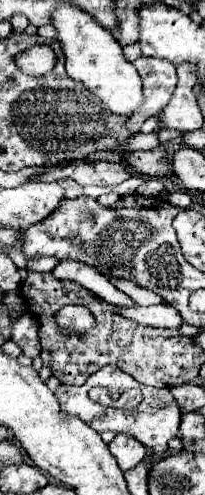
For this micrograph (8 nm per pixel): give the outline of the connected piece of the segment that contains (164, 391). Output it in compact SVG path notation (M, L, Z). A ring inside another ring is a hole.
M61 384L59 390L55 392L59 406L63 412L71 414L71 416L79 416L85 424L89 424L93 430L97 430L99 434L105 430L111 430L115 434L123 432L129 434L133 438L137 438L149 452L153 450L153 456L165 456L169 452L169 440L177 436L179 432L179 424L181 424L181 412L179 406L175 402L175 398L171 396L169 388L155 388L151 386L141 385L143 391L143 400L139 408L131 410L131 412L123 412L123 410L115 410L115 408L105 408L97 402L93 402L87 392L89 392L89 384L83 386L67 386Z

